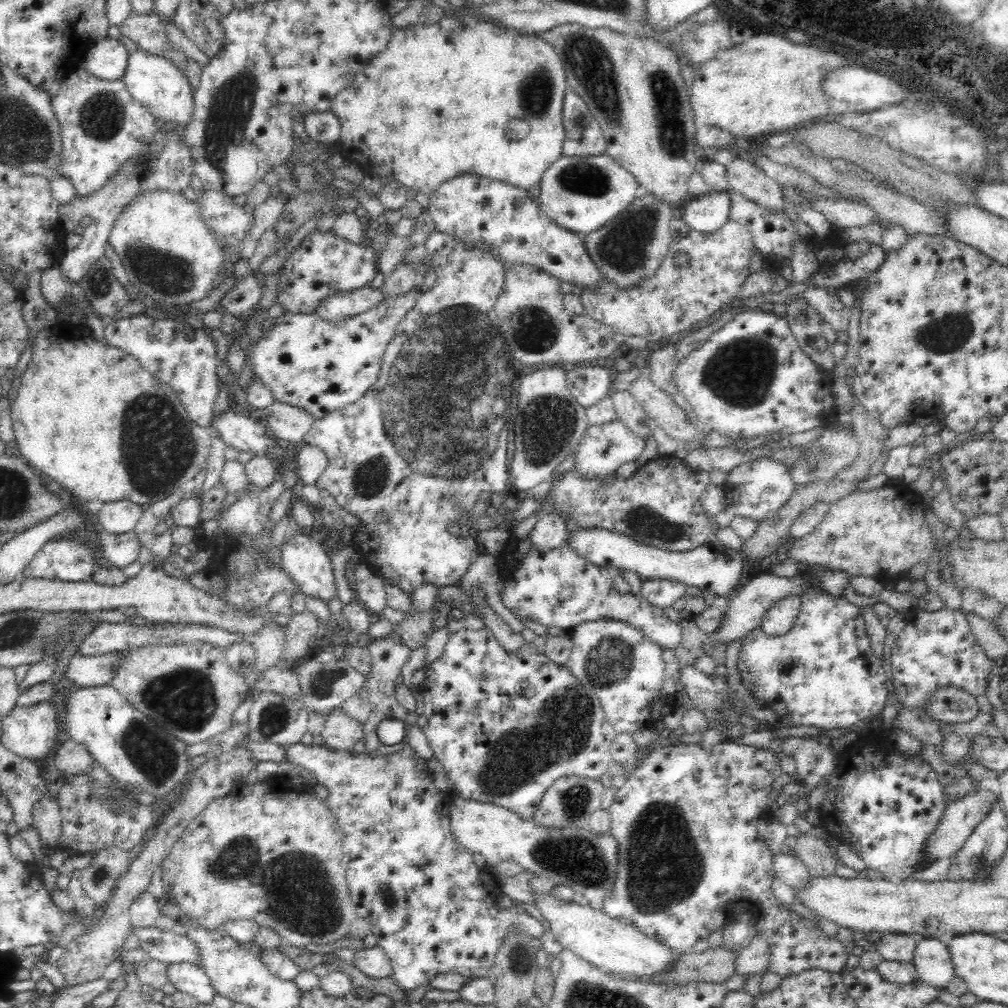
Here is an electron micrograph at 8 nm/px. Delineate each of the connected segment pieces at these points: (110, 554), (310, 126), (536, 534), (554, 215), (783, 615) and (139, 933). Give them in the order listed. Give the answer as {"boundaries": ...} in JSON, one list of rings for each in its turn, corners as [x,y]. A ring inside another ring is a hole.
{"boundaries":[[[[100,526],[96,528],[96,531],[100,537],[102,550],[104,550],[99,555],[104,556],[111,566],[116,568],[126,568],[128,564],[132,564],[144,548],[142,542],[138,540],[136,531],[111,535]]],[[[330,110],[304,114],[303,124],[310,143],[333,144],[340,136],[340,121]]],[[[558,514],[544,515],[532,526],[532,530],[526,534],[531,547],[536,551],[545,553],[558,548],[566,540],[566,532],[571,524],[564,523]]],[[[605,152],[598,156],[564,156],[540,180],[539,208],[552,223],[584,236],[620,215],[641,194],[636,178]]],[[[796,595],[779,600],[763,616],[760,630],[771,637],[786,634],[796,624],[800,607],[801,598]]],[[[156,925],[148,928],[130,926],[131,934],[138,937],[140,948],[148,954],[147,958],[163,963],[196,962],[200,955],[196,946],[184,934],[176,934],[174,930],[164,932]]]]}

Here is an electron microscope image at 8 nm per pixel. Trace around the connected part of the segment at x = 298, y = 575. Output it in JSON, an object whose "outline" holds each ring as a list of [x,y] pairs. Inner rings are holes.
{"outline":[[[295,532],[280,544],[281,563],[303,594],[330,600],[336,594],[332,564],[314,537]]]}

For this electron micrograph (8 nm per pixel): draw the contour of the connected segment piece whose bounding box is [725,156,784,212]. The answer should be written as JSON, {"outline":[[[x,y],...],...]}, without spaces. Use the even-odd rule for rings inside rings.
{"outline":[[[734,156],[725,166],[729,193],[740,194],[772,212],[783,212],[784,200],[780,184],[768,178],[752,162]]]}

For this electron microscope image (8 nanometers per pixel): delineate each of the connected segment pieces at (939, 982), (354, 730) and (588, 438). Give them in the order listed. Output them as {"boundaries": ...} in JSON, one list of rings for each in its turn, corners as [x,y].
{"boundaries":[[[[913,935],[916,943],[912,952],[912,964],[916,979],[934,988],[945,988],[954,976],[948,945],[936,938],[920,938]]],[[[339,707],[330,712],[325,721],[324,729],[317,740],[319,743],[323,744],[323,746],[333,751],[352,751],[353,746],[357,742],[364,740],[364,738],[364,724],[350,718],[350,716],[346,715],[344,710]]],[[[614,419],[600,426],[592,426],[584,431],[577,449],[577,457],[573,465],[574,471],[586,480],[602,479],[614,473],[620,466],[635,462],[644,451],[646,440],[638,431],[629,429],[624,423]]]]}

